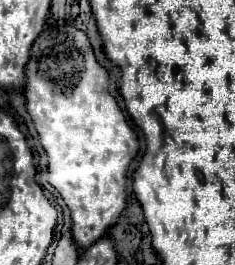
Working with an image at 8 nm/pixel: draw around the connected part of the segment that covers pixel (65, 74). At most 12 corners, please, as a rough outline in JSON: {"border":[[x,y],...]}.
{"border":[[46,24],[24,96],[86,248],[138,152],[88,36]]}

